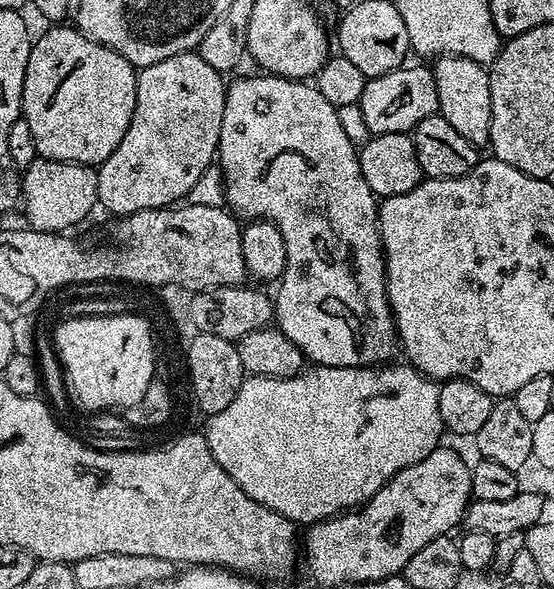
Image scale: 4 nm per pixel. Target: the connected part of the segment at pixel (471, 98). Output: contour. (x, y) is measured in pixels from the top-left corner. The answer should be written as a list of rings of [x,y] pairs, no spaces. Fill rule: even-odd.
[[[440,56],[433,65],[435,82],[437,83],[438,116],[447,120],[455,130],[469,139],[476,147],[483,147],[491,140],[491,116],[493,103],[489,95],[490,72],[478,65],[473,59],[464,57]]]

